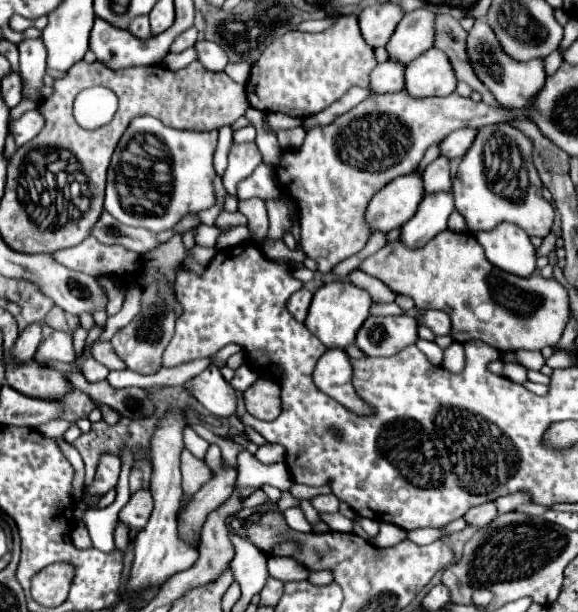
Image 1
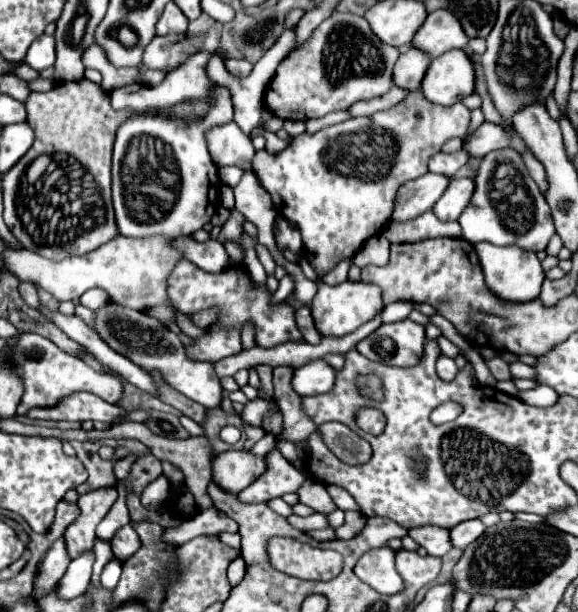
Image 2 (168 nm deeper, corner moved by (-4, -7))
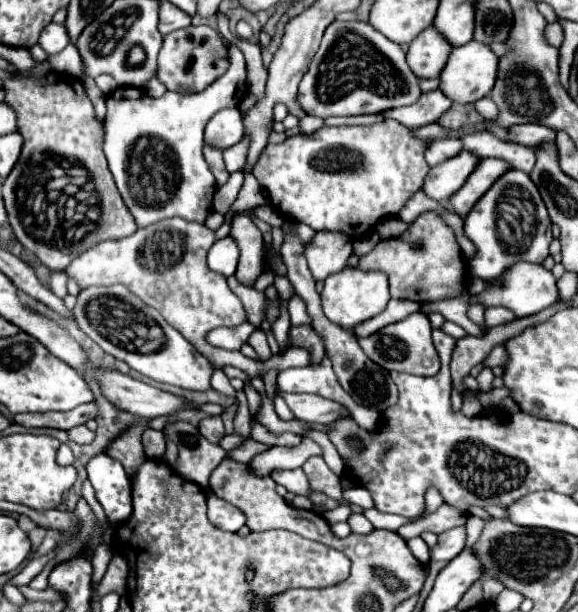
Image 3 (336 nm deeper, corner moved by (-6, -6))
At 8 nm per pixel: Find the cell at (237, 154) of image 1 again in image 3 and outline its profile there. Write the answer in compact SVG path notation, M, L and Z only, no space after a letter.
M239 108L219 110L205 128L205 144L217 150L227 150L243 138L243 120Z

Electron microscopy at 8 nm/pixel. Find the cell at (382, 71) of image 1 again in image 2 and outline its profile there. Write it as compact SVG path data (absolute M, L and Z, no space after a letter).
M409 47L405 53L401 53L393 69L395 85L407 91L417 91L421 87L421 81L425 77L429 63L431 63L431 57L425 51L417 47Z

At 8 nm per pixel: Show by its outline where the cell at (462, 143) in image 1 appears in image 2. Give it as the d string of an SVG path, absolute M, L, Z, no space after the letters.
M483 123L469 139L467 149L471 157L485 157L495 149L505 149L511 145L511 133L497 123Z

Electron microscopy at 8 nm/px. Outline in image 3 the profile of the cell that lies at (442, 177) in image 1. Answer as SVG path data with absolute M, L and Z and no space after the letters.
M448 138L433 140L425 152L425 160L427 164L433 168L433 166L439 166L443 160L449 160L451 156L457 156L459 152L463 152L463 144L459 139Z

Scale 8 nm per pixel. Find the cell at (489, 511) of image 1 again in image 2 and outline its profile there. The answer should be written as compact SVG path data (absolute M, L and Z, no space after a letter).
M471 519L471 521L463 521L459 525L455 525L449 533L451 533L451 545L457 549L465 549L469 543L473 543L481 533L485 531L485 525L479 519Z

